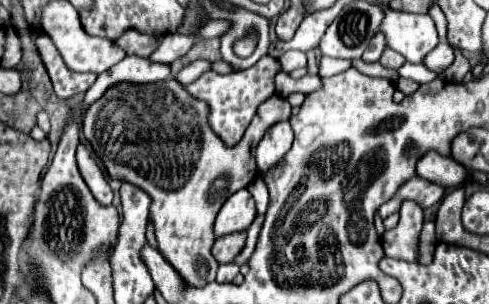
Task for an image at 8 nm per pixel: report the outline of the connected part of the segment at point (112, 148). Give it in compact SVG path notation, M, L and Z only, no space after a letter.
M169 78L155 84L117 84L109 88L107 94L103 94L103 98L97 100L85 114L83 134L113 180L127 180L143 188L153 198L151 220L155 228L159 254L179 272L187 286L207 286L215 280L219 266L211 256L211 246L215 242L215 216L231 194L235 194L241 188L247 188L255 180L255 146L263 138L265 130L279 120L289 120L289 116L291 106L287 98L273 94L259 106L239 144L227 148L207 124L207 106L189 96L181 84Z

